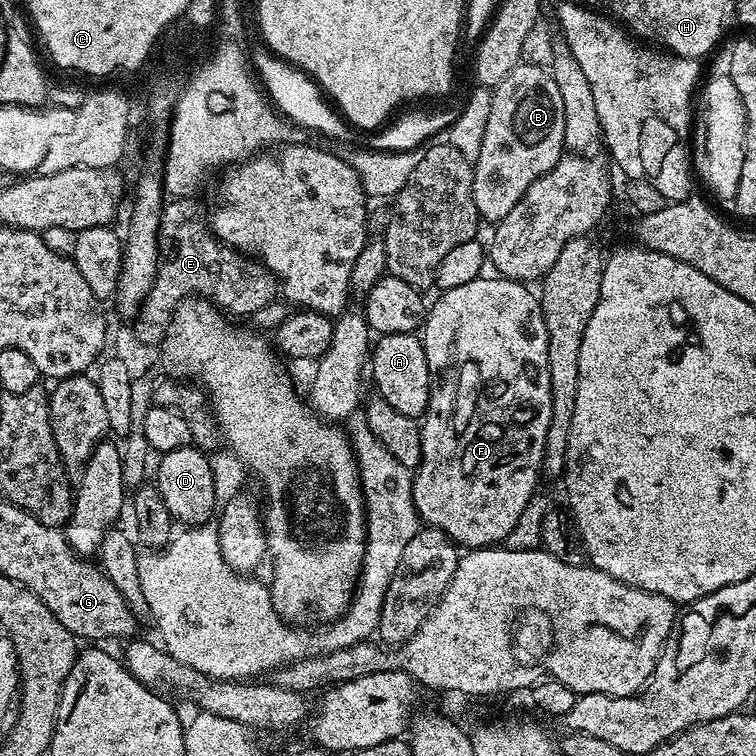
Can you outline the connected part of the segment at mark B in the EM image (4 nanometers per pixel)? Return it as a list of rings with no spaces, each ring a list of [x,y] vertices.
[[[517,64],[502,82],[492,89],[490,118],[486,118],[486,134],[478,158],[474,162],[474,202],[485,221],[499,222],[514,210],[518,198],[539,176],[545,176],[560,161],[564,146],[564,115],[562,94],[558,94],[558,82],[554,82],[551,71],[538,64]]]

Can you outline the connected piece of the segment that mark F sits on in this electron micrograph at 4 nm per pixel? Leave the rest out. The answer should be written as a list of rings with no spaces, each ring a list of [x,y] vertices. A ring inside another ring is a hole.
[[[481,278],[466,282],[466,286],[443,289],[433,304],[431,301],[422,325],[428,369],[438,374],[426,421],[440,444],[425,445],[425,455],[430,460],[432,456],[432,468],[428,462],[421,463],[418,476],[424,480],[419,476],[413,483],[412,497],[425,525],[443,529],[457,545],[465,544],[468,550],[507,541],[510,530],[522,518],[522,510],[532,503],[537,495],[536,482],[542,474],[546,434],[552,417],[548,335],[537,293],[519,280],[495,279]],[[444,392],[448,395],[448,412],[456,432],[444,432]]]

